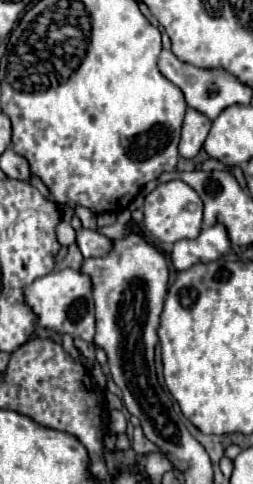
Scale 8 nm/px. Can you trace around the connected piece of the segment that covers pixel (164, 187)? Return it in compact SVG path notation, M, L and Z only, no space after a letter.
M182 180L162 182L144 200L144 226L160 242L172 244L180 238L196 238L202 230L202 200L200 196Z

